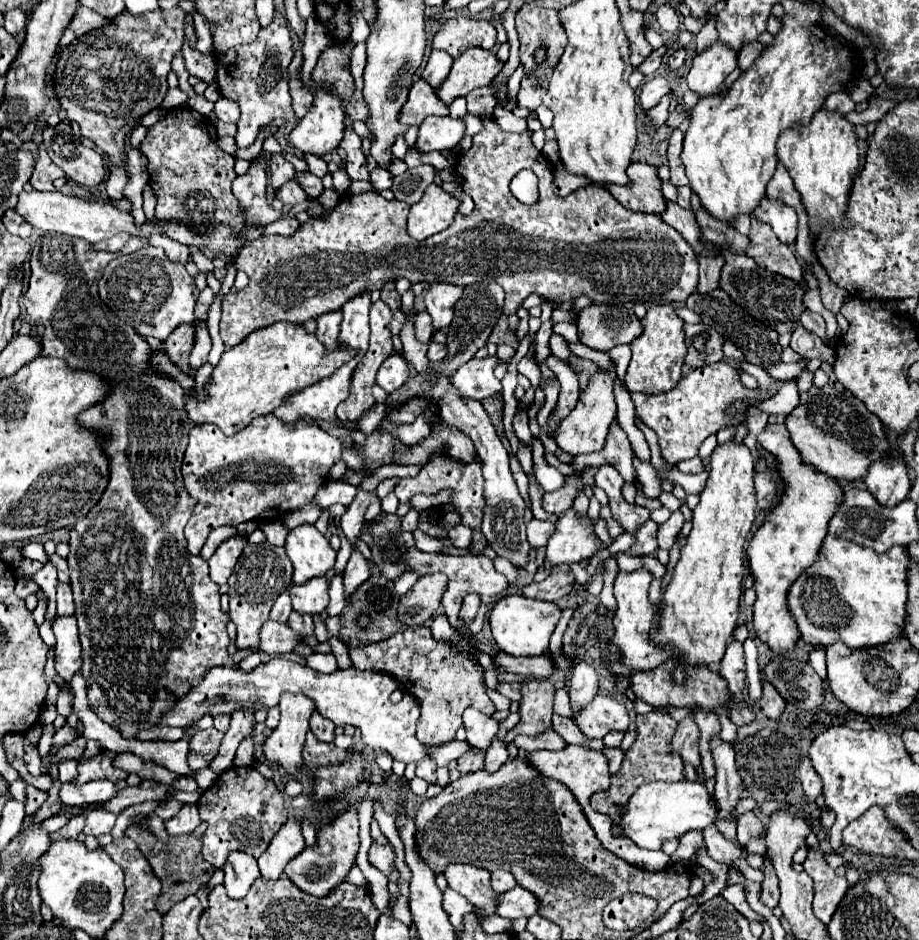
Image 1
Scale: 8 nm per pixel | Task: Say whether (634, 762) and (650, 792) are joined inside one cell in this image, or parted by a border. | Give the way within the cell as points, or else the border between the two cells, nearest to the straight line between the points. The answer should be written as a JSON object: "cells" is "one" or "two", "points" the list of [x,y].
{"cells":"two","points":[[621,819],[628,800],[633,796],[633,793],[637,792],[641,785],[658,780],[668,782],[680,781],[685,776]]}

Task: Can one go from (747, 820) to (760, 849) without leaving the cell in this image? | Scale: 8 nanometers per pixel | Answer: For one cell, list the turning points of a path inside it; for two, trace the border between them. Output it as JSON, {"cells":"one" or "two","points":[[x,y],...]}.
{"cells":"two","points":[[742,844],[750,842],[752,839],[755,839],[755,837],[759,837],[759,835],[764,835],[766,825]]}

